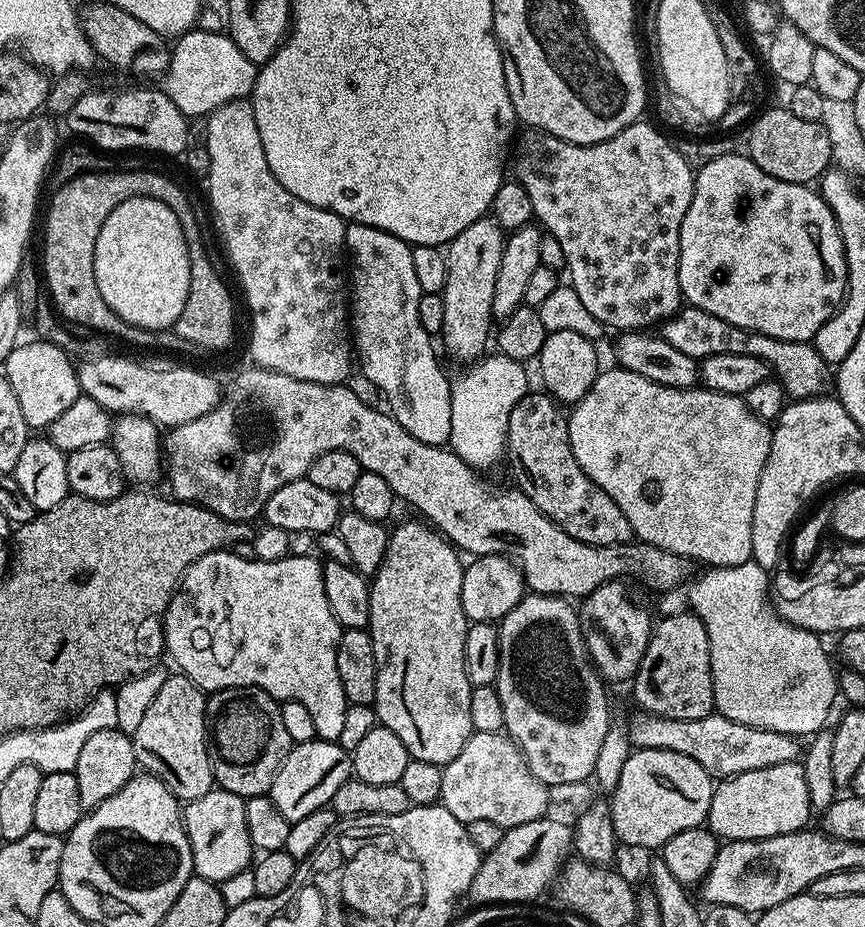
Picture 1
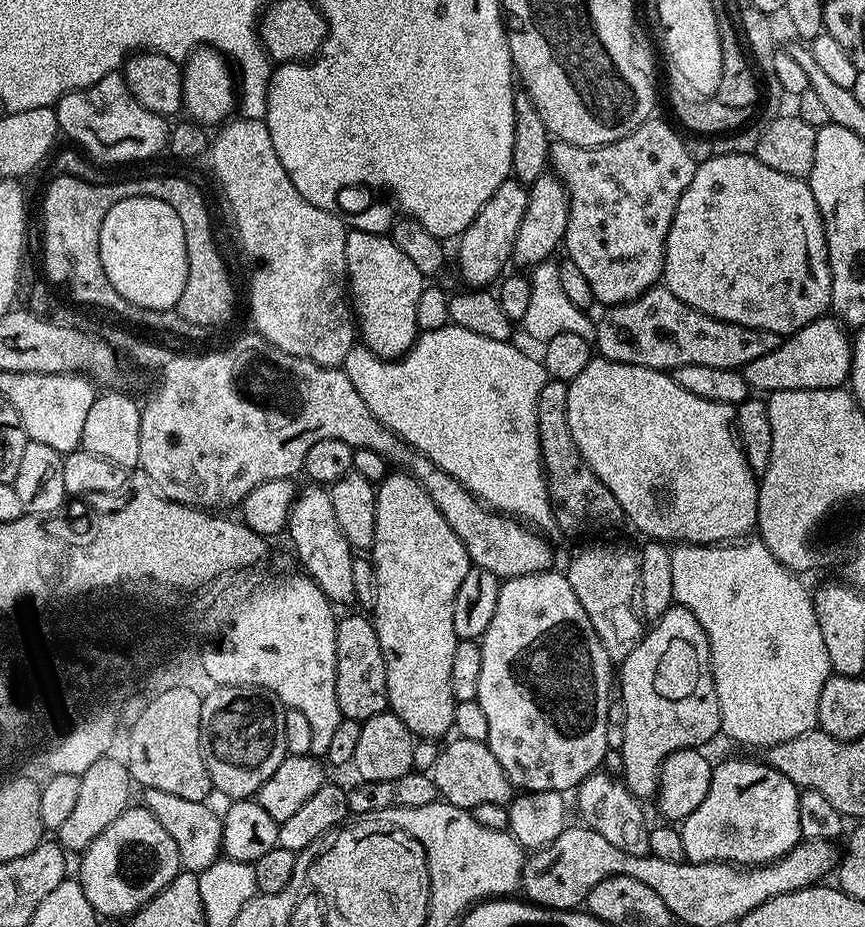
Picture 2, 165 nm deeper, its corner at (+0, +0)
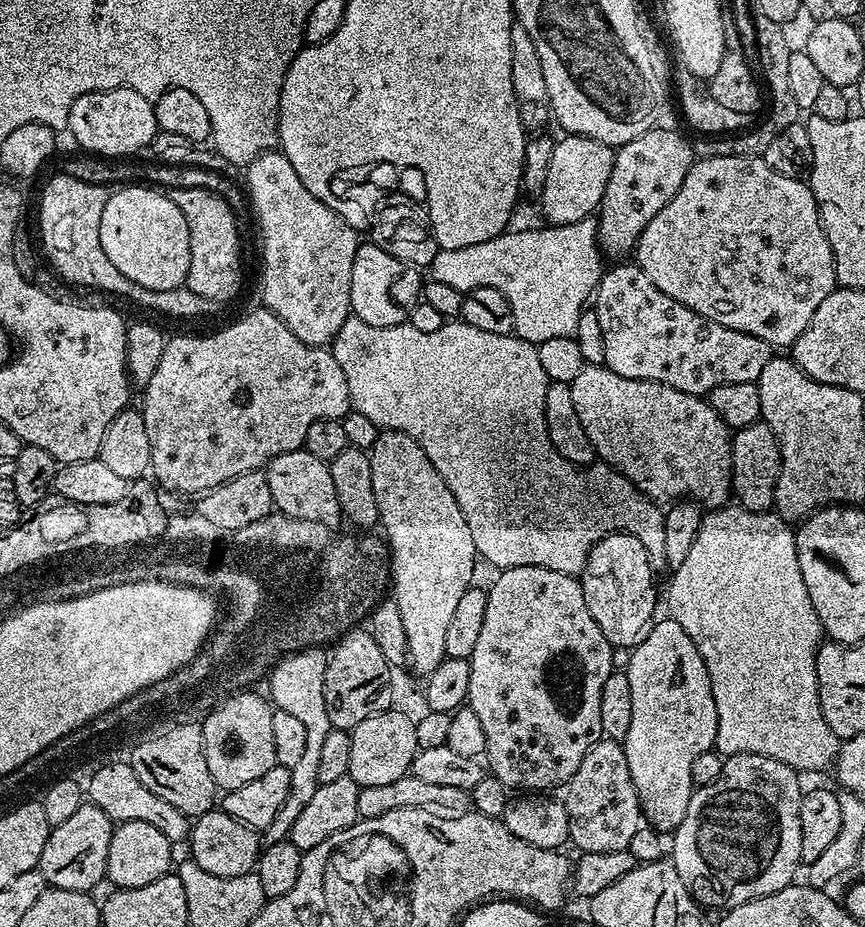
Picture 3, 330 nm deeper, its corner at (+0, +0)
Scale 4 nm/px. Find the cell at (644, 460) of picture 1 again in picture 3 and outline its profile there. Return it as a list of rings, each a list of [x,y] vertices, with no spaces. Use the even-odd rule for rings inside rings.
[[[585,364],[570,390],[574,410],[603,463],[616,468],[642,494],[657,502],[689,499],[705,509],[723,508],[732,496],[732,432],[707,399],[653,380],[622,378],[607,366]]]

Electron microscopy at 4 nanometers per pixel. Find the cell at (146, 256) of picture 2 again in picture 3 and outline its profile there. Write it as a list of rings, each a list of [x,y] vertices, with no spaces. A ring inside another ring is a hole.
[[[120,186],[109,195],[106,210],[102,210],[100,245],[106,258],[130,282],[138,282],[146,290],[174,290],[187,281],[190,270],[186,218],[174,206],[171,195],[152,186],[136,187],[140,186]]]

